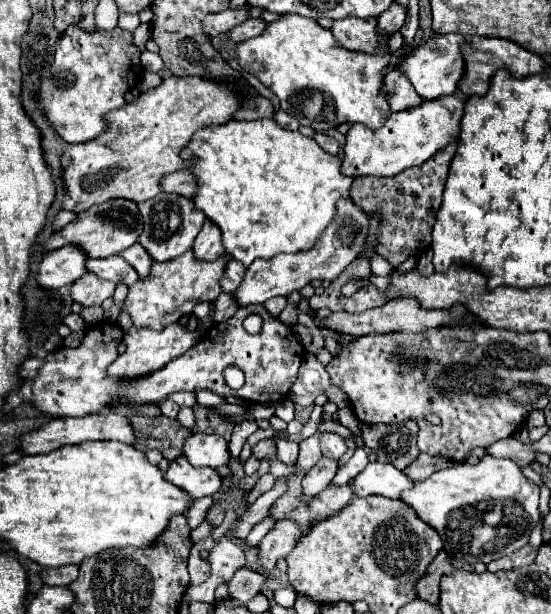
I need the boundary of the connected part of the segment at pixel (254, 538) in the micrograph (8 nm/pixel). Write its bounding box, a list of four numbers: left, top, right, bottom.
[246,515,274,547]

